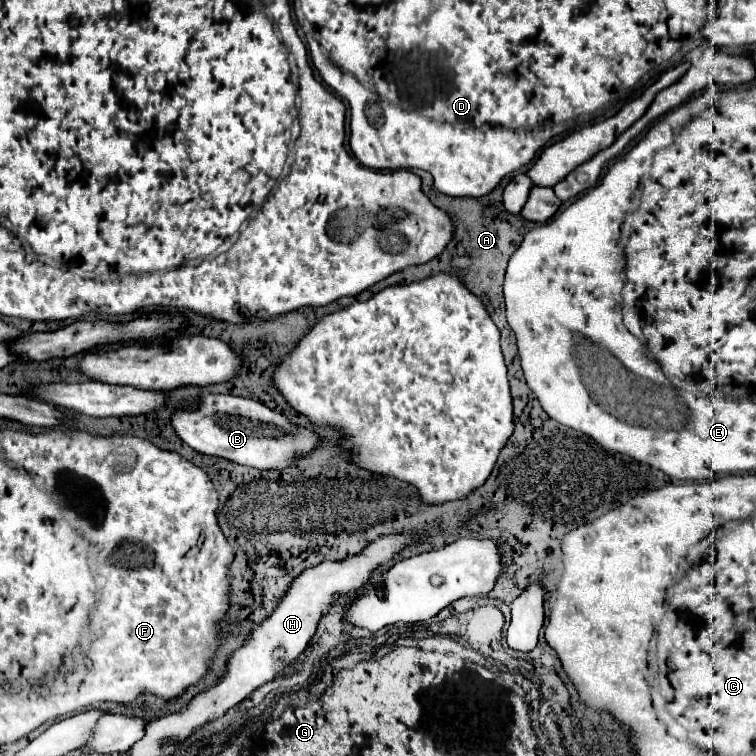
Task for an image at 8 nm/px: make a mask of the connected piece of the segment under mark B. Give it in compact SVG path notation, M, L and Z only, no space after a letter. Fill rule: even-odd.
M201 394L197 408L173 410L169 424L193 450L259 470L285 468L291 460L311 452L317 442L317 436L311 430L291 424L285 416L269 410L261 402L231 394Z

